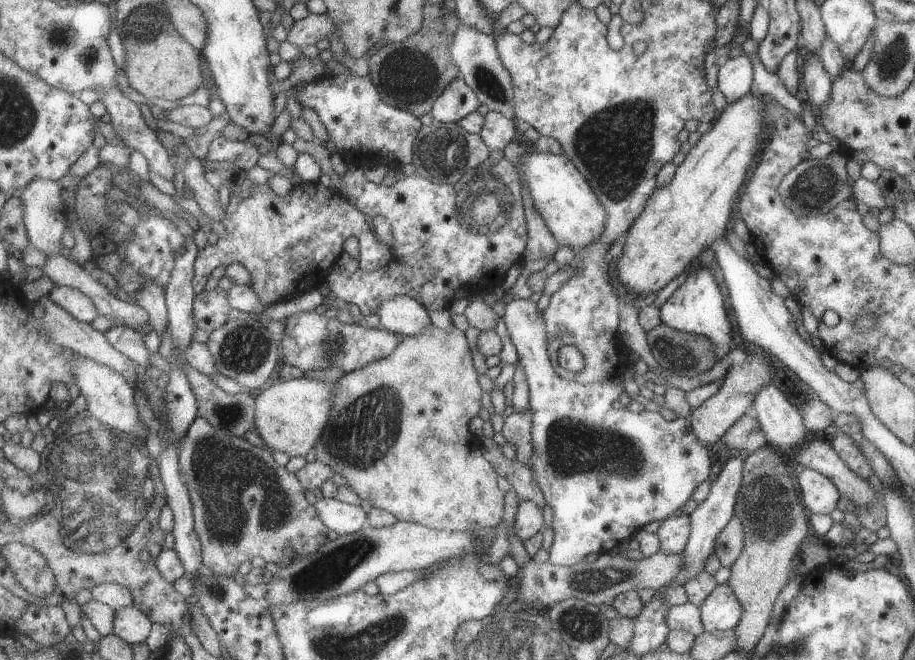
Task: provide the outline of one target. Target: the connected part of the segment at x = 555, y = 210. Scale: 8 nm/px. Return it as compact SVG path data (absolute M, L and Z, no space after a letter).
M534 148L525 154L521 162L520 177L525 178L522 184L529 186L537 210L557 238L560 247L566 246L577 251L599 239L605 223L605 209L593 194L592 188L589 188L580 169L564 153L549 154Z

